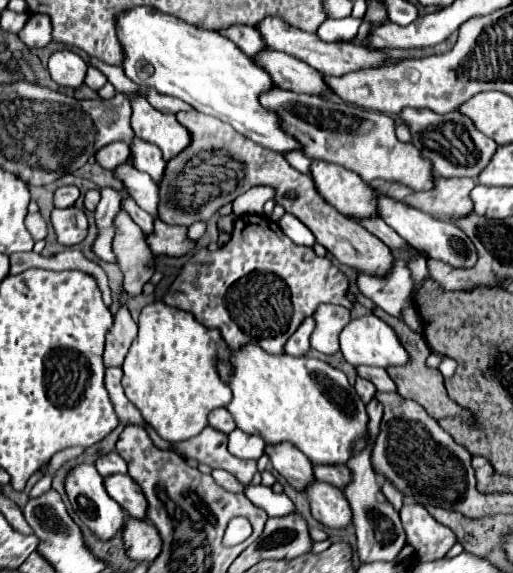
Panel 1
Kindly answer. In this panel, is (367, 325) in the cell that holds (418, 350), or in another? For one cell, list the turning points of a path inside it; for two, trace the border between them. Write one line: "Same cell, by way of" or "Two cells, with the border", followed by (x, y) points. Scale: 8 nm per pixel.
Two cells, with the border (372, 313), (394, 329), (396, 336), (400, 339), (402, 346), (406, 349), (409, 356), (409, 360), (405, 364), (390, 366), (386, 369)

